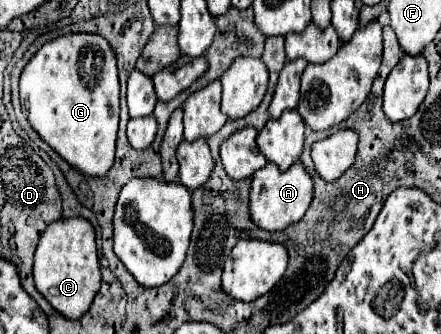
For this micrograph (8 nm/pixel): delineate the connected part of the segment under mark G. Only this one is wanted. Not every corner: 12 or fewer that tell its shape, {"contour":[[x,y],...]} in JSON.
{"contour":[[43,44],[19,80],[33,130],[85,176],[115,160],[115,52]]}

